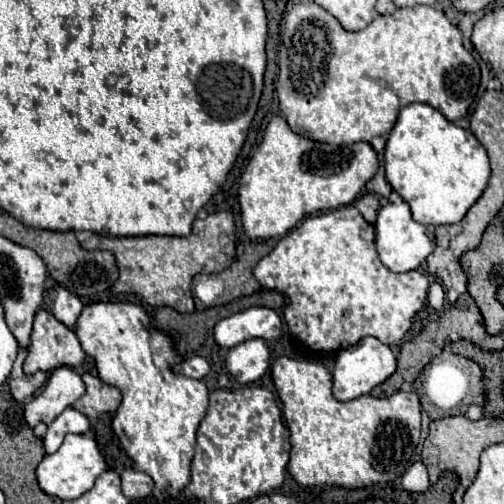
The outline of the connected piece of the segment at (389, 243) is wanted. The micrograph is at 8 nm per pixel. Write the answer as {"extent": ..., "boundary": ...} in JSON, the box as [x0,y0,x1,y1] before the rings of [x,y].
{"extent":[376,202,436,272],"boundary":[[[400,202],[400,204],[386,204],[380,208],[376,220],[376,248],[382,264],[388,270],[410,272],[420,268],[420,264],[428,258],[428,254],[434,252],[436,244],[434,238],[430,236],[430,230],[412,218],[410,206],[406,202]]]}

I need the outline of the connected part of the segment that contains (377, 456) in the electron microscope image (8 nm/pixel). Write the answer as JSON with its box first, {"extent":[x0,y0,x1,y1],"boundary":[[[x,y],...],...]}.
{"extent":[272,356,420,488],"boundary":[[[288,356],[278,358],[272,364],[272,380],[282,400],[282,412],[290,428],[290,462],[288,472],[300,486],[344,486],[360,488],[372,482],[396,480],[412,462],[414,450],[420,440],[420,400],[416,392],[398,390],[390,398],[368,396],[360,400],[340,402],[332,394],[332,374],[324,364],[294,360]]]}

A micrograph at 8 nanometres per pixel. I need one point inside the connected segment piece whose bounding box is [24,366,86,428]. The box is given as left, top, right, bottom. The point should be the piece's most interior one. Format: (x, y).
(64, 387)

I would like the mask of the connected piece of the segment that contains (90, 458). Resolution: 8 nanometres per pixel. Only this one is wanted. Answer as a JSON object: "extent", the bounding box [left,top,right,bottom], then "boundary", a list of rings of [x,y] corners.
{"extent":[36,434,106,500],"boundary":[[[68,434],[64,438],[64,444],[58,448],[58,452],[44,456],[44,460],[36,468],[36,476],[40,488],[48,496],[56,496],[60,500],[74,500],[86,494],[104,470],[106,470],[106,462],[100,454],[98,442],[86,434]]]}

